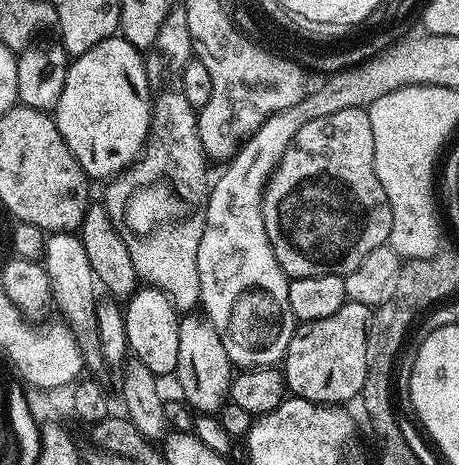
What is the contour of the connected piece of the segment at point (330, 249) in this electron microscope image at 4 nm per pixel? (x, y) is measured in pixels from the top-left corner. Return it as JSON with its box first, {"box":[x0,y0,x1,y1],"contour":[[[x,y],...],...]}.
{"box":[261,109,391,278],"contour":[[[344,109],[335,111],[335,115],[327,115],[320,119],[306,121],[305,126],[299,130],[293,144],[286,149],[277,168],[273,170],[268,181],[265,182],[265,192],[261,198],[261,214],[267,231],[269,245],[273,249],[279,267],[290,278],[314,277],[330,273],[344,277],[346,273],[355,271],[364,257],[375,247],[386,244],[391,235],[391,203],[387,203],[387,191],[383,191],[383,183],[377,181],[375,175],[375,135],[371,135],[371,119],[365,109]]]}

